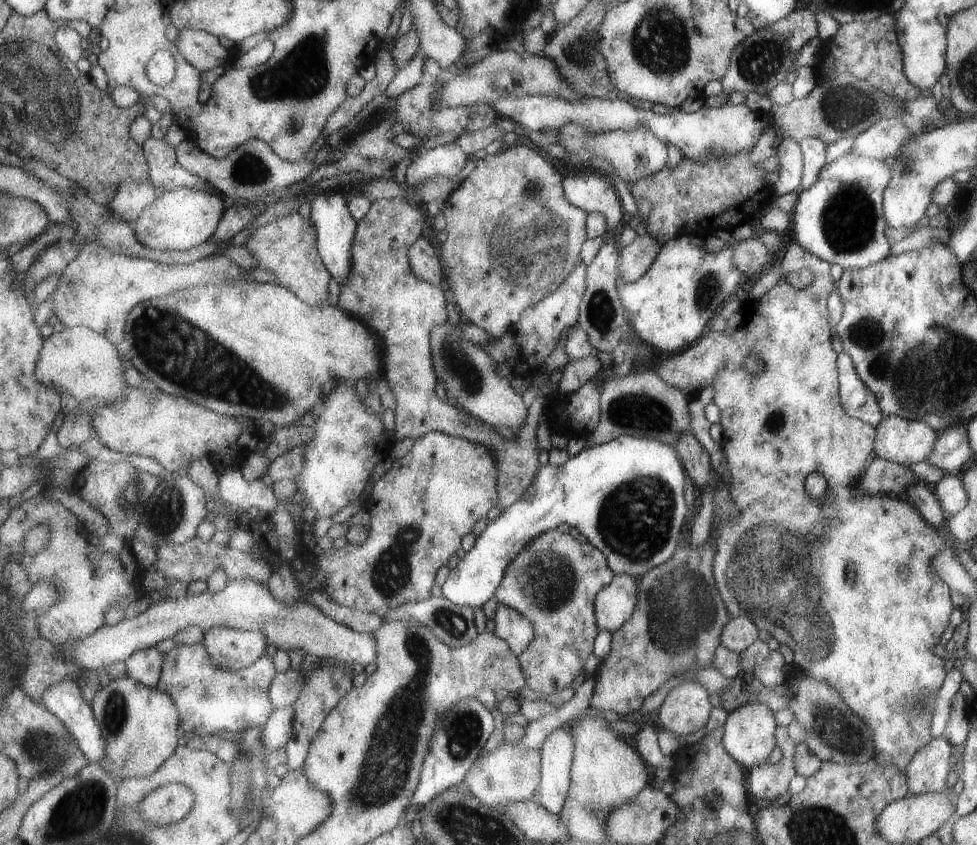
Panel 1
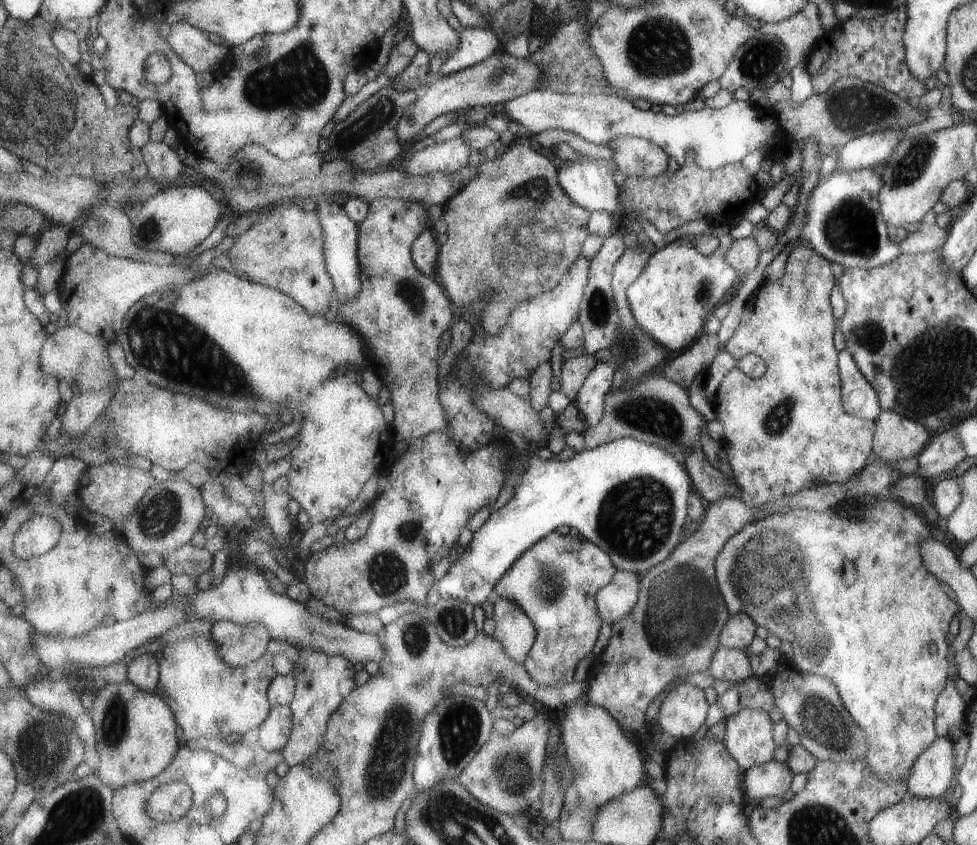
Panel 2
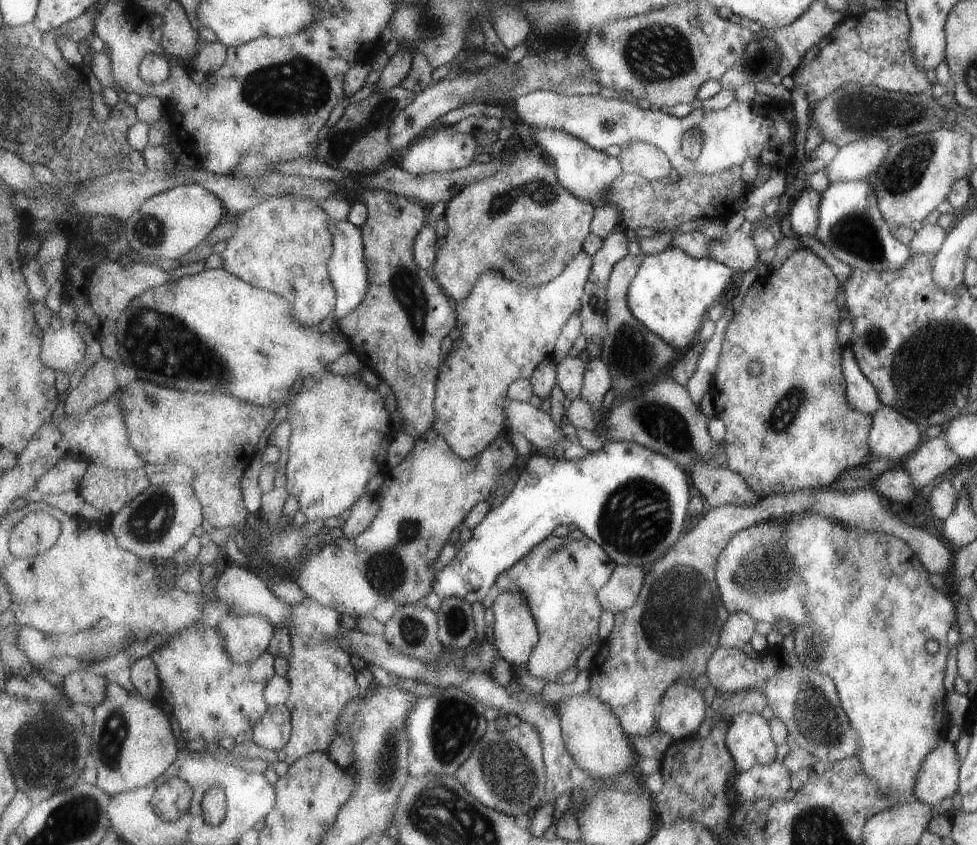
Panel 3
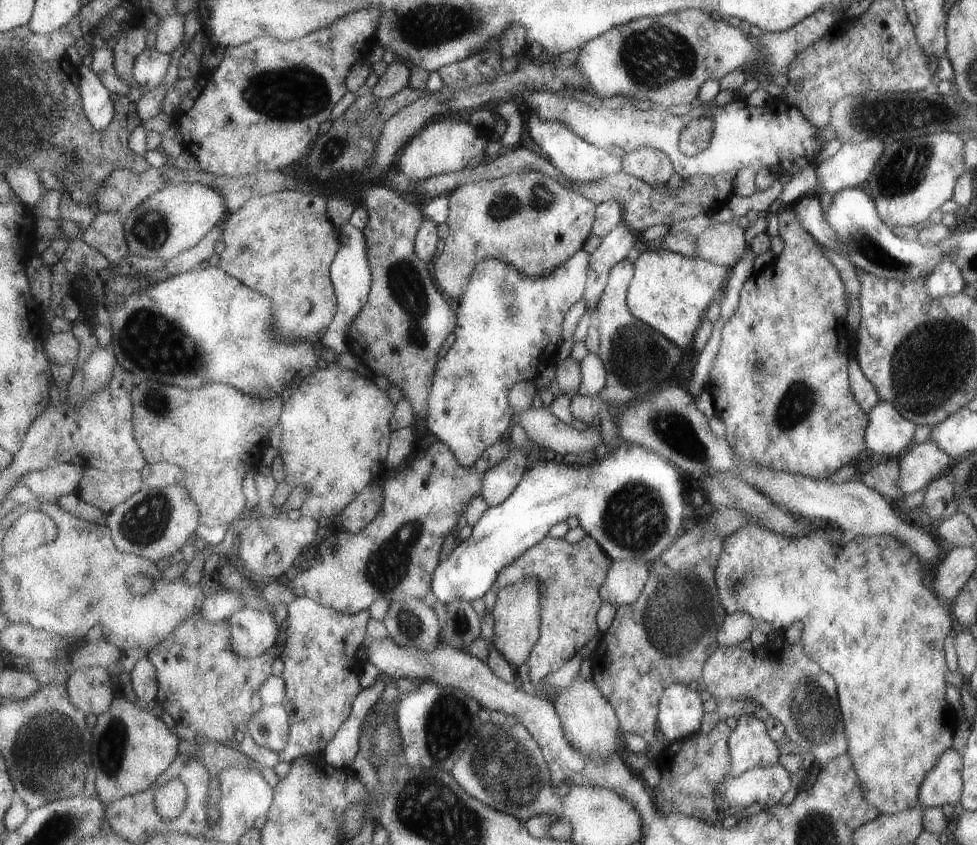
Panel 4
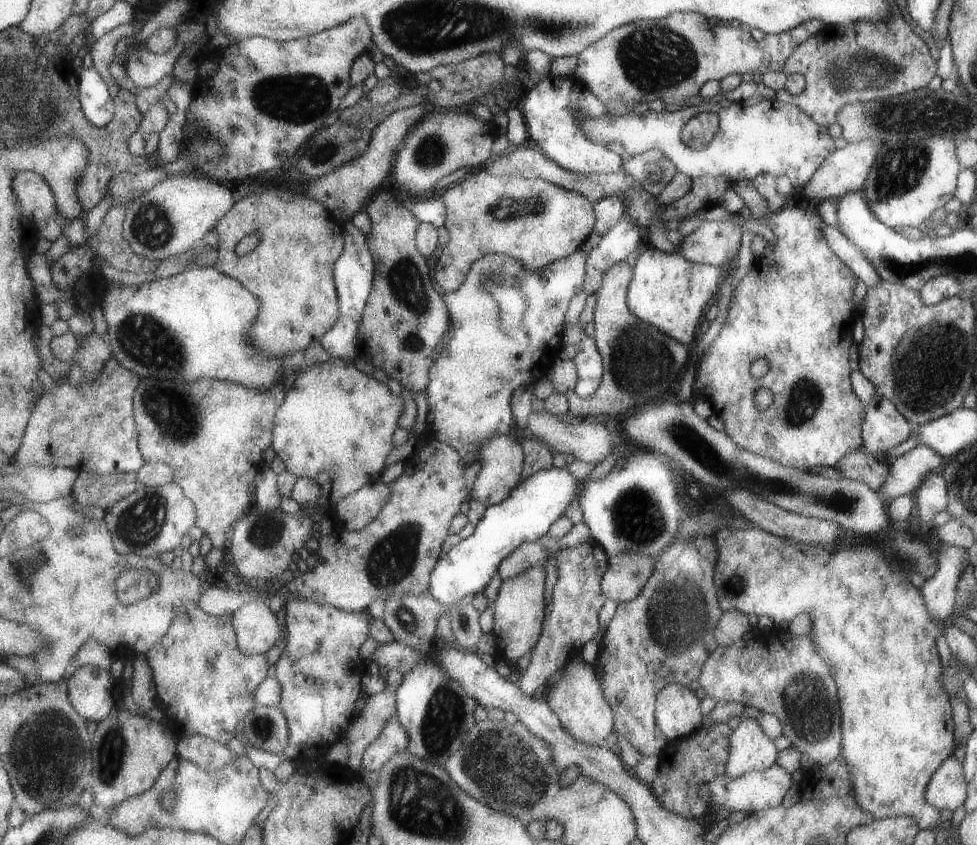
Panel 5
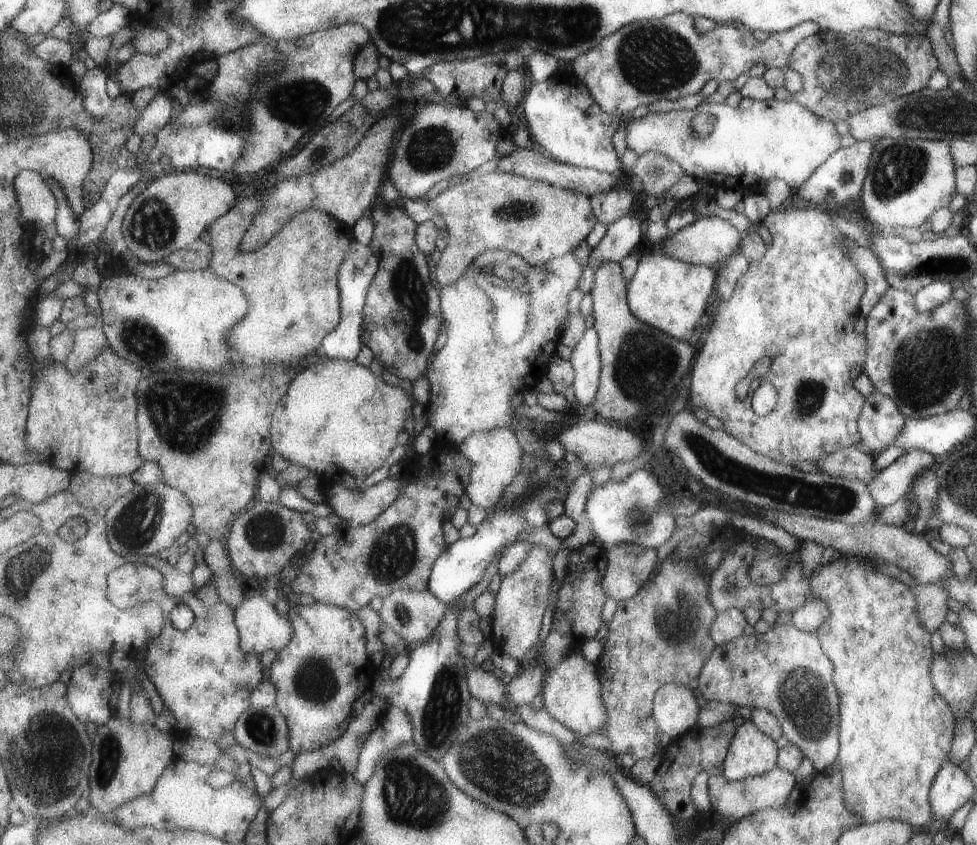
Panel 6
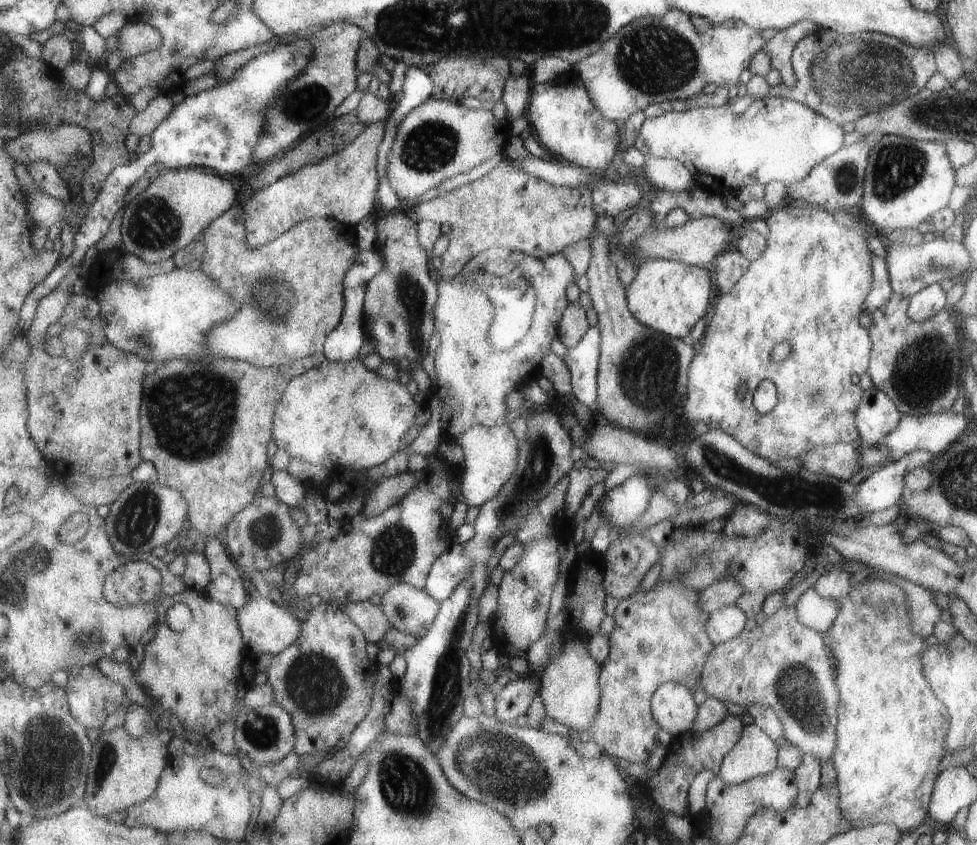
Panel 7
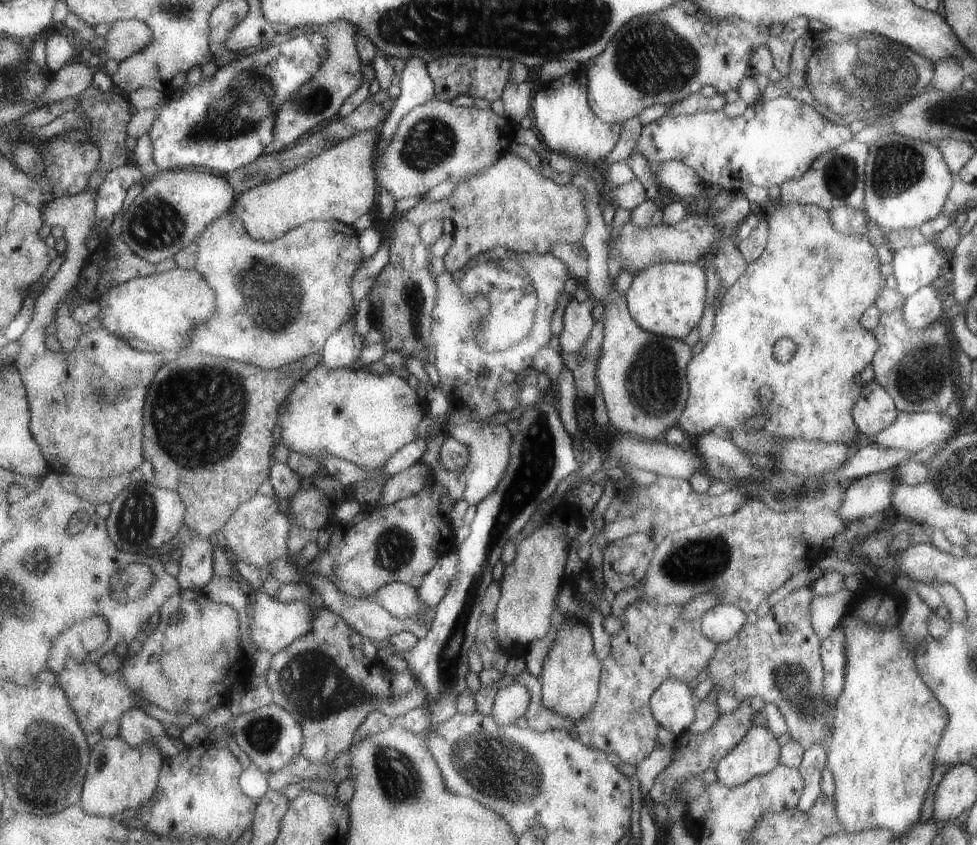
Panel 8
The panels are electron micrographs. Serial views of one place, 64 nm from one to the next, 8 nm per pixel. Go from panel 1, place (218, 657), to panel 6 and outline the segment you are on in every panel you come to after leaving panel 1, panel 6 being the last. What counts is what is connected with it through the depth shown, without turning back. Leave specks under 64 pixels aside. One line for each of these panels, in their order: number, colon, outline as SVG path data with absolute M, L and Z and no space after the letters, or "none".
2: M219 622L211 630L211 640L225 664L247 668L267 654L273 638L263 624L239 626L235 622Z
3: M229 614L219 624L219 632L225 636L227 654L237 664L251 664L267 654L275 630L277 628L271 624L271 620L259 616L239 618Z
4: M243 608L229 618L233 650L243 658L259 658L273 650L279 628L273 614Z
5: M249 602L235 614L239 648L247 656L263 656L283 638L283 628L275 612L263 602Z
6: M265 596L245 598L237 608L235 620L241 632L241 646L247 654L263 656L271 650L285 650L295 636L289 616L281 616Z

